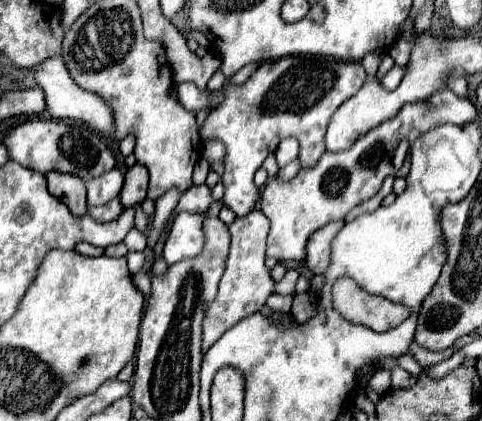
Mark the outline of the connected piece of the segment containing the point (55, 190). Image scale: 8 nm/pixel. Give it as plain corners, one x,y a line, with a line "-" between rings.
47,172
47,184
49,184
49,192
59,200
63,200
75,216
87,212
85,184
79,176
63,174
63,172

